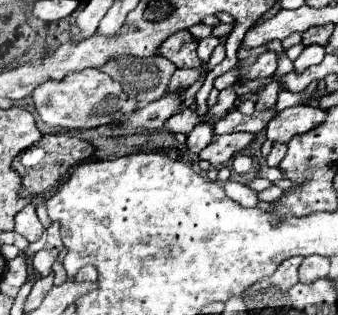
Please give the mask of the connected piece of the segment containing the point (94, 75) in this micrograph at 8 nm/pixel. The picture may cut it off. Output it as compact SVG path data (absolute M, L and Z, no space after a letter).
M84 69L78 73L68 73L60 81L44 81L32 91L32 101L46 125L62 129L100 127L104 117L114 113L132 113L136 109L136 101L122 91L120 83L116 83L100 69Z

